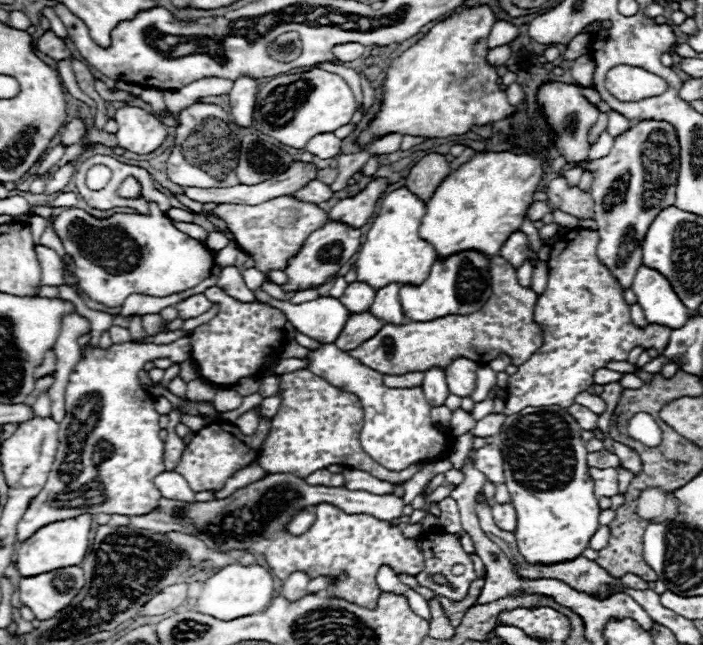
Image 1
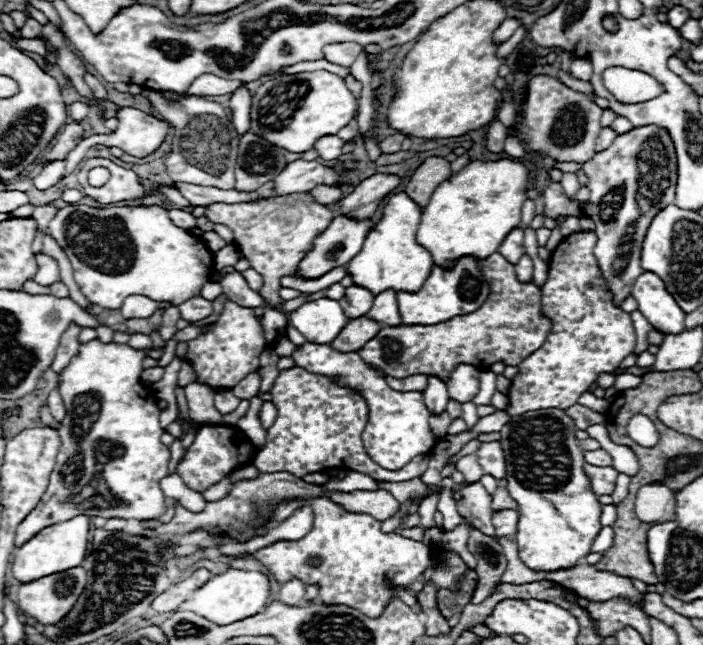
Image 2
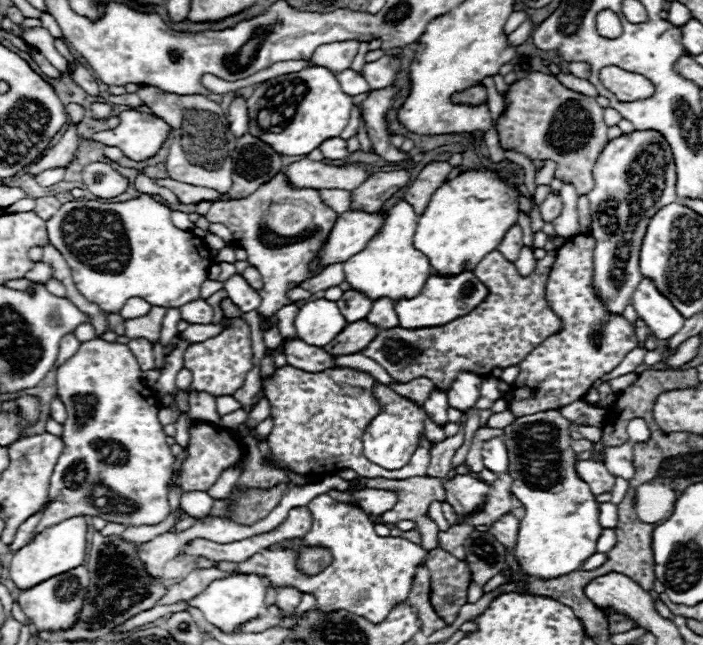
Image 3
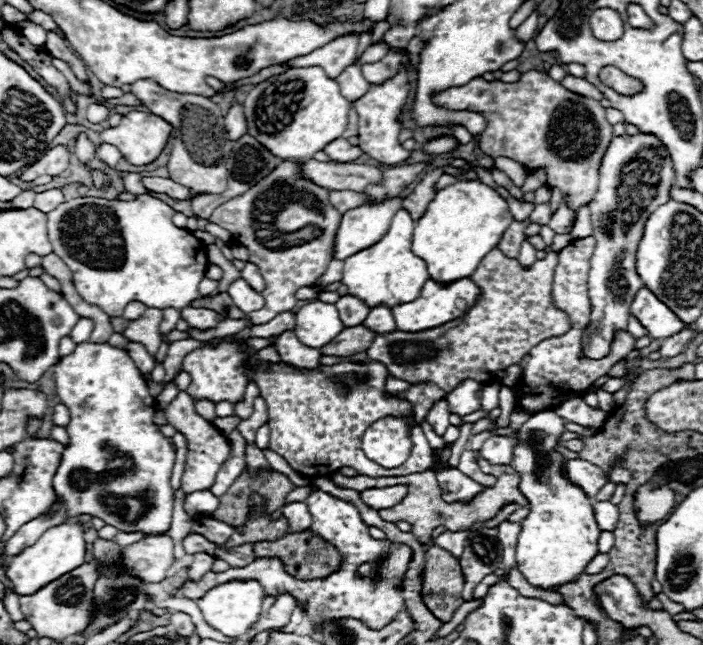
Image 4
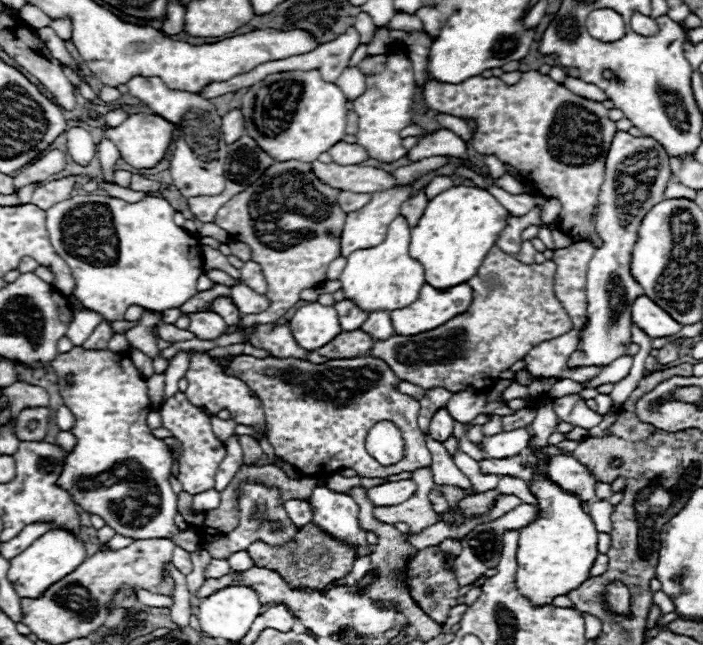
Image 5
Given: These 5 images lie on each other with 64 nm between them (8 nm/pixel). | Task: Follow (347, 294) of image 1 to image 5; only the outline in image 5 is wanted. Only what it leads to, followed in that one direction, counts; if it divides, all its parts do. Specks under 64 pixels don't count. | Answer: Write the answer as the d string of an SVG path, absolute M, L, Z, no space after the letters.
M342 300L334 304L338 318L340 318L340 326L342 330L356 330L364 324L364 320L368 318L368 312L364 312L362 308L358 308L352 300Z

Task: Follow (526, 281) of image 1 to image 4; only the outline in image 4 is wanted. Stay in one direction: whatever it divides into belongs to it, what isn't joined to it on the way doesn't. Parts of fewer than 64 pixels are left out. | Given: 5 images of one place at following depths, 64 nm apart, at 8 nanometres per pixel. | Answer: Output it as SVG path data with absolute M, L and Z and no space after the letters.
M524 242L516 260L518 260L522 266L532 266L532 262L536 262L536 248L534 248L530 242Z

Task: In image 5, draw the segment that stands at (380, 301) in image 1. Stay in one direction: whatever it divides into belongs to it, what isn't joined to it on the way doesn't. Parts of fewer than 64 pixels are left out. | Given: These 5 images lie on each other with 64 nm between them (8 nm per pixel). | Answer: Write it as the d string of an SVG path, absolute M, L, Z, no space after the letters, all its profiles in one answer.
M374 310L368 314L368 320L362 326L364 332L368 332L372 338L376 340L386 340L394 334L394 326L392 326L392 318L386 310Z

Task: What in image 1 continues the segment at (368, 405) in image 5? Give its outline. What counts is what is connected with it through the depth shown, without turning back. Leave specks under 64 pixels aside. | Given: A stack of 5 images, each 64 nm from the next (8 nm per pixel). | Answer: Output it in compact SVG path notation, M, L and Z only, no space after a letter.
M296 370L280 376L280 388L282 388L282 404L272 420L268 440L264 442L258 454L258 464L264 470L272 474L290 472L300 478L306 478L316 470L328 468L330 464L342 464L364 470L380 480L398 484L412 478L418 470L424 468L424 464L414 464L402 472L390 472L378 462L374 462L360 448L364 410L354 394L334 388L332 384L312 374L310 370Z

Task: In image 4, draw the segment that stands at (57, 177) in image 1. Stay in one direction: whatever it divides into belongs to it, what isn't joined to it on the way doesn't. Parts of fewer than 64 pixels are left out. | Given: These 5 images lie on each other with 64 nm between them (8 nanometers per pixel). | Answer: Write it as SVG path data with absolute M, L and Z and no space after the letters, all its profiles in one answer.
M128 112L116 128L100 132L102 142L116 146L130 164L148 164L164 150L172 126L160 116L146 112Z

